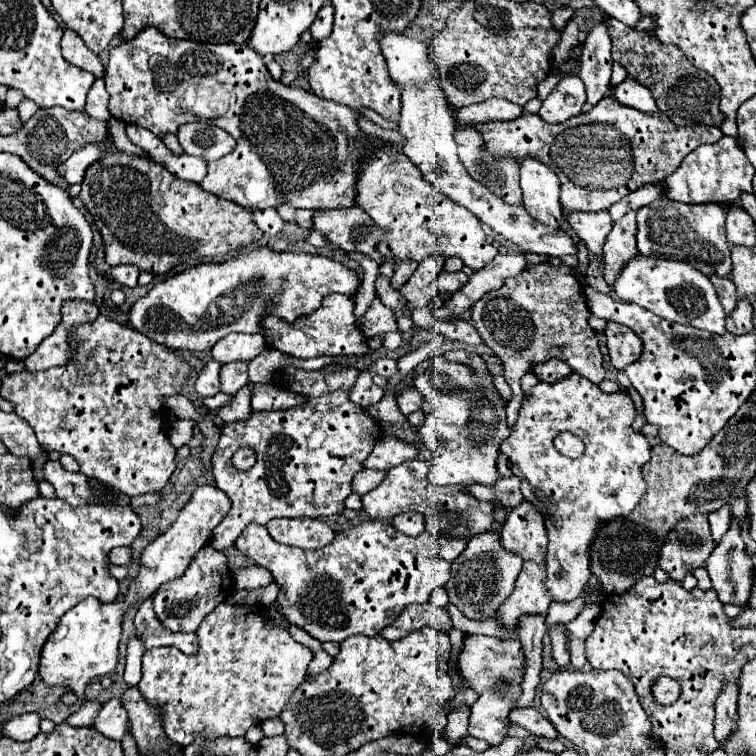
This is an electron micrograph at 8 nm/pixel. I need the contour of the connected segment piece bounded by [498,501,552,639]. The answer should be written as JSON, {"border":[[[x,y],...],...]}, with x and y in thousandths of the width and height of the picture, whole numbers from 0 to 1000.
{"border":[[[690,663],[685,671],[680,671],[669,692],[664,697],[664,721],[680,731],[688,731],[693,737],[693,750],[683,766],[680,784],[672,790],[669,798],[664,798],[664,806],[659,808],[659,821],[672,832],[667,845],[677,845],[685,832],[685,819],[696,811],[725,811],[728,784],[722,784],[722,721],[725,721],[725,700],[720,681],[701,665]]]}

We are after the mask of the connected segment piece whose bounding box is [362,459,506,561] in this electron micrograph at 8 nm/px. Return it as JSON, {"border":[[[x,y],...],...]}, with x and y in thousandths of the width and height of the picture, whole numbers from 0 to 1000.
{"border":[[[548,607],[548,610],[537,610],[532,615],[519,618],[511,626],[505,642],[500,642],[489,652],[479,655],[479,673],[492,687],[503,687],[503,689],[516,689],[519,684],[537,679],[537,676],[558,679],[563,684],[563,700],[585,716],[582,734],[590,742],[601,742],[601,737],[606,737],[611,731],[611,726],[616,726],[616,716],[622,716],[622,710],[640,705],[643,700],[653,700],[653,684],[651,684],[653,676],[656,676],[656,694],[664,694],[667,684],[669,684],[669,673],[653,673],[651,665],[630,663],[622,655],[614,655],[608,649],[611,644],[614,642],[606,642],[606,644],[569,642],[566,639],[566,612]]]}

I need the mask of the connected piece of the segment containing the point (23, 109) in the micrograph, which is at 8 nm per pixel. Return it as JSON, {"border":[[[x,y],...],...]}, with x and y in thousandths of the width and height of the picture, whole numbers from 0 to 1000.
{"border":[[[32,131],[29,136],[26,136],[26,142],[24,142],[24,149],[26,149],[26,163],[32,165],[48,147],[50,147],[53,142],[45,136],[45,134],[40,134],[40,131]]]}

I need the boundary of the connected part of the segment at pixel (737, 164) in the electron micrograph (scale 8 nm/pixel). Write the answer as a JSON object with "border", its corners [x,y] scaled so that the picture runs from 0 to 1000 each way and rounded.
{"border":[[[955,181],[942,192],[926,192],[899,216],[897,226],[892,226],[881,239],[876,239],[876,261],[894,269],[937,269],[955,266],[968,269],[981,255],[995,255],[995,234],[997,221],[992,218],[984,197],[976,192],[971,181]]]}

